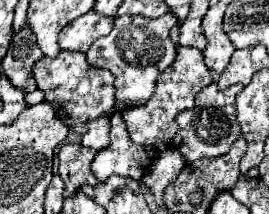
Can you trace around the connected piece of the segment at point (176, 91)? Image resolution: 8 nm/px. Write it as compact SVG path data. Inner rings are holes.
M178 46L174 64L160 74L160 80L156 80L156 92L152 94L152 98L148 100L148 104L138 106L138 108L128 108L128 110L122 112L132 142L146 146L148 154L152 158L156 158L154 154L160 154L162 148L168 148L170 142L172 142L172 136L178 130L178 126L176 126L176 114L180 110L192 108L194 106L194 96L204 86L208 86L210 82L212 82L212 76L210 76L210 70L204 64L202 52L196 50L196 48Z

